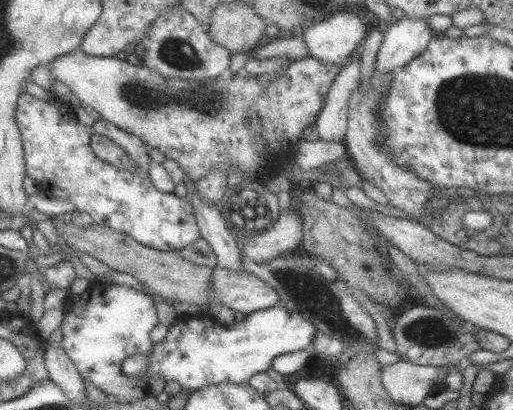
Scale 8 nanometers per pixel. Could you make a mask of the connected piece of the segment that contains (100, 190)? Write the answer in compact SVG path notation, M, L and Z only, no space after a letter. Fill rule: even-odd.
M24 91L18 101L16 120L24 135L24 150L26 153L27 176L37 184L38 190L43 191L48 197L61 197L68 199L75 205L75 209L85 211L91 215L98 224L112 227L119 232L134 237L139 243L161 251L181 251L186 245L201 239L200 225L196 216L195 206L190 199L178 197L174 193L159 191L152 182L150 167L152 164L151 149L146 143L133 133L119 129L118 125L110 121L99 119L91 126L79 123L77 112L70 104L60 104L51 100L42 100L33 94ZM93 135L105 135L123 148L135 161L135 170L123 170L103 161L91 149Z

